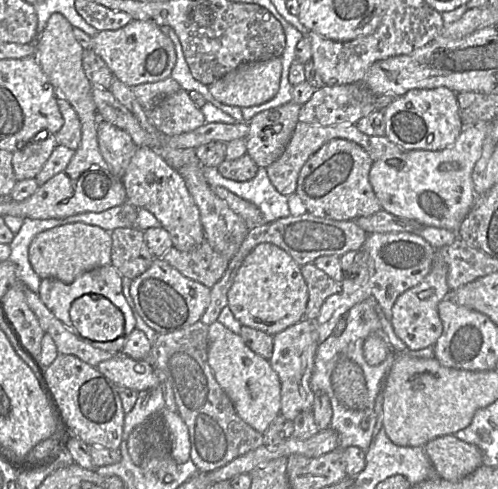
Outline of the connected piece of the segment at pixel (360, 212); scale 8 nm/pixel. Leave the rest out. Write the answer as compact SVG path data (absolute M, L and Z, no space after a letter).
M333 139L305 162L299 173L295 194L301 198L307 213L317 217L343 221L371 216L382 210L369 181L373 162L358 144L345 139Z

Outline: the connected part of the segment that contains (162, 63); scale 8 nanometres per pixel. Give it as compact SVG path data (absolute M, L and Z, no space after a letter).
M132 20L120 29L99 31L92 37L91 49L105 61L114 77L128 86L157 82L170 77L177 59L172 40L162 32L159 25L147 20Z

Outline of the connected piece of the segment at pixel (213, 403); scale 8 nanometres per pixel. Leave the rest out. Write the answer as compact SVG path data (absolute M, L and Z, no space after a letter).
M198 321L189 327L157 335L145 358L170 382L177 412L188 428L190 461L201 473L215 471L264 444L263 434L239 417L214 376L208 363L208 326Z

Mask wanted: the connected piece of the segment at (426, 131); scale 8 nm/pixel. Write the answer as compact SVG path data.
M448 88L413 89L398 97L384 111L385 136L405 151L439 151L453 145L463 125L456 93Z

